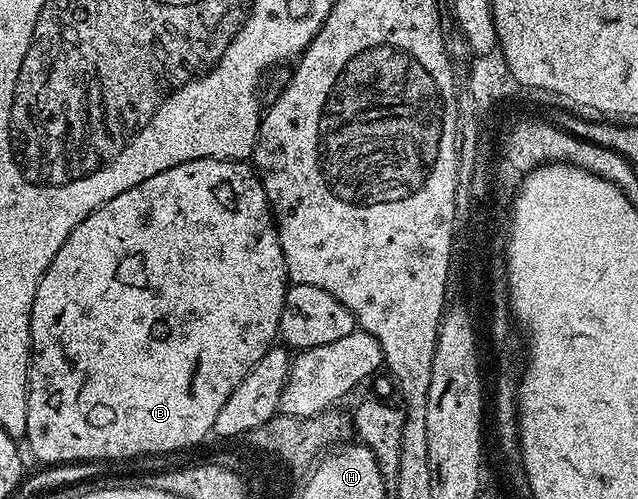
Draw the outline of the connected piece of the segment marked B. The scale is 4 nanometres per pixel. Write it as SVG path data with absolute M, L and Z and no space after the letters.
M194 159L185 161L181 165L173 165L145 181L141 185L133 185L133 189L125 189L125 193L117 193L113 201L105 201L96 211L90 211L69 233L65 245L57 249L57 257L45 269L41 277L41 285L37 285L37 297L33 301L31 310L31 361L29 364L29 374L27 376L27 433L25 443L31 446L31 451L43 463L75 463L78 459L131 459L134 455L159 455L162 451L183 451L186 447L191 447L194 443L199 443L208 434L214 432L217 413L221 413L221 405L229 401L229 393L241 385L241 381L261 361L261 357L267 355L268 349L276 342L279 333L279 322L281 321L281 309L285 301L285 293L289 286L287 277L287 266L285 257L281 249L279 231L275 227L275 220L271 214L271 205L267 202L267 194L263 191L263 183L258 174L246 162L232 161L230 159Z

